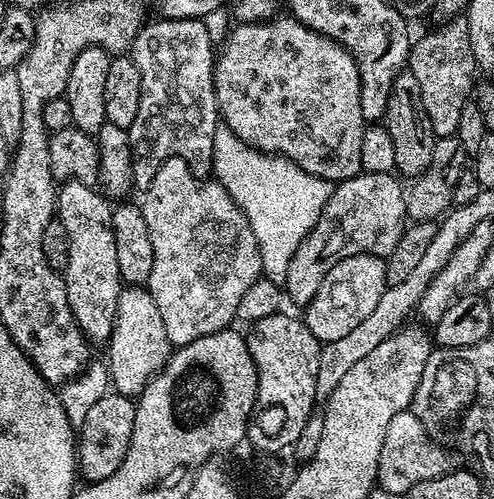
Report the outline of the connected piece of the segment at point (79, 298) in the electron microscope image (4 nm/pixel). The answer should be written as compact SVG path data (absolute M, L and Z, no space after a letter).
M80 180L66 181L57 192L57 219L65 226L65 234L69 234L69 262L67 269L61 273L63 284L67 287L69 310L73 310L73 318L77 326L95 346L106 345L111 339L113 322L117 316L117 298L121 291L117 270L117 242L113 242L111 225L112 207L112 201L102 191L96 190L92 185L82 184Z

